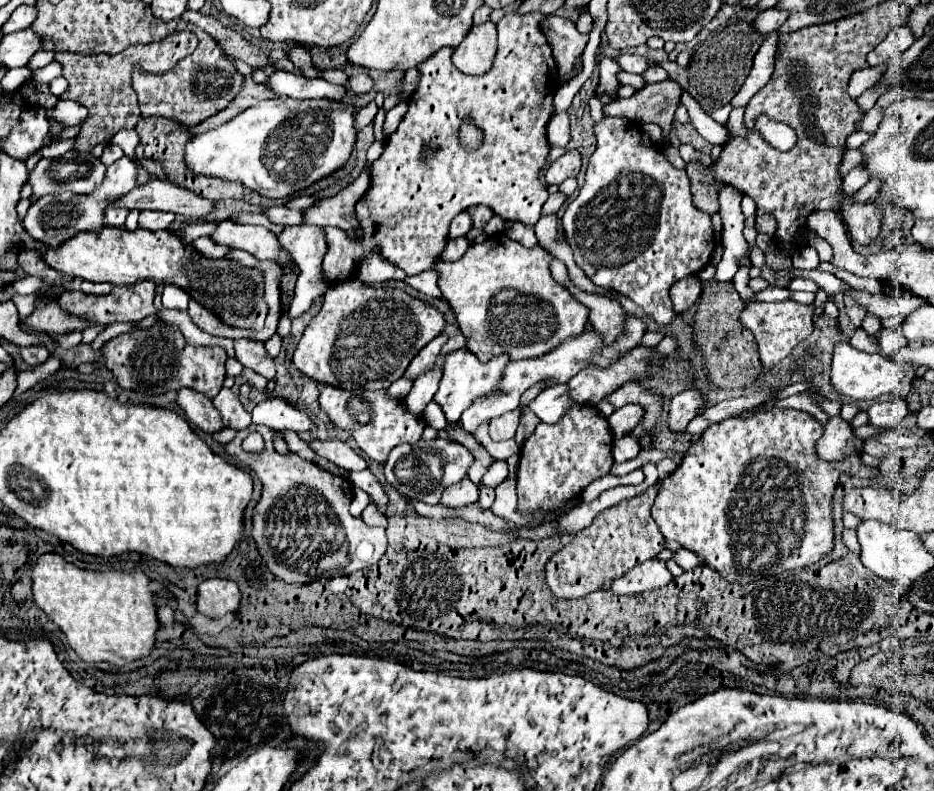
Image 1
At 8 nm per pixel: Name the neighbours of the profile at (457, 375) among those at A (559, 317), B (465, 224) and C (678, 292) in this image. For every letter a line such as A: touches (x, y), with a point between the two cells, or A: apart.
A: touches (487, 360)
B: apart
C: apart

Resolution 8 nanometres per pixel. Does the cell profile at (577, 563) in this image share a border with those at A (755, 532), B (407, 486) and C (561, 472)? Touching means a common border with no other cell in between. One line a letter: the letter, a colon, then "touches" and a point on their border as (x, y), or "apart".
A: touches (654, 519)
B: apart
C: apart

